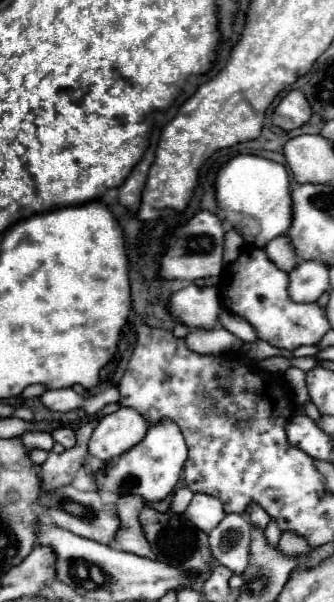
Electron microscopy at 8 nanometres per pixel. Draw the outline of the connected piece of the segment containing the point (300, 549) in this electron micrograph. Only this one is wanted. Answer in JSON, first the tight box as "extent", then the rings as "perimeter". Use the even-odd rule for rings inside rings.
{"extent":[279,533,311,557],"perimeter":[[[283,533],[281,541],[279,541],[279,551],[285,557],[301,557],[301,555],[309,555],[311,547],[305,543],[305,539],[301,539],[293,533]]]}

